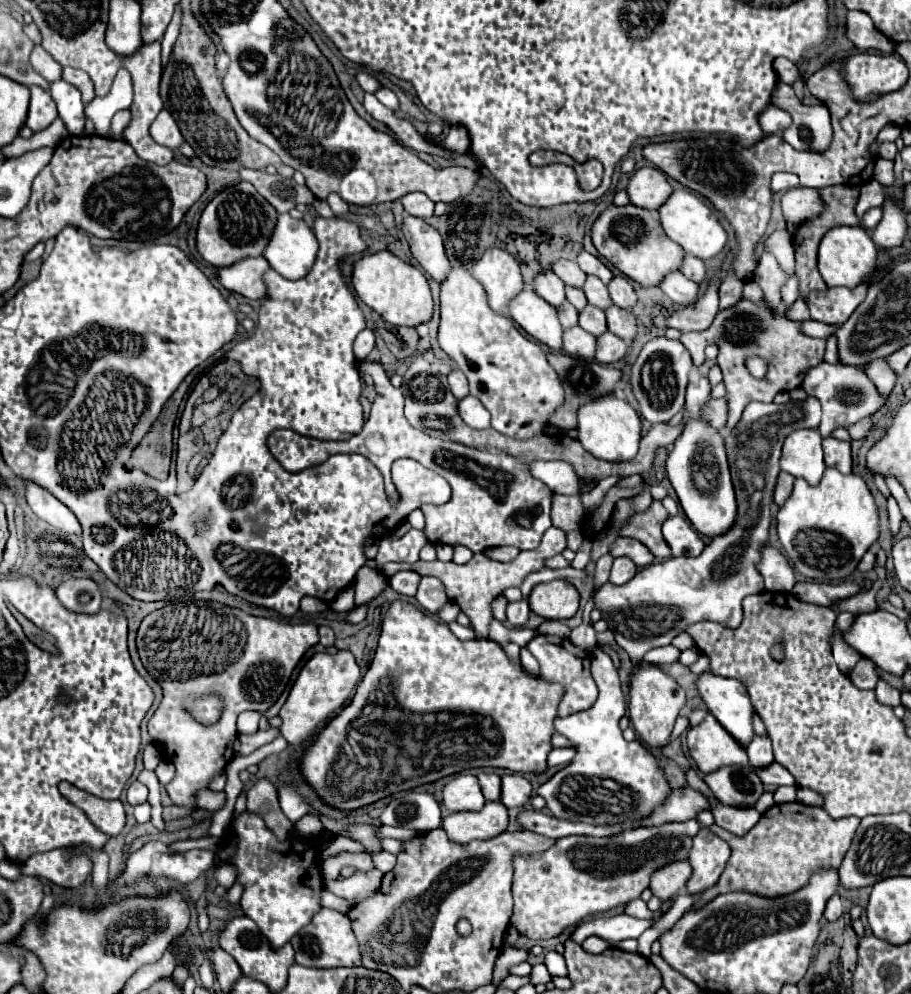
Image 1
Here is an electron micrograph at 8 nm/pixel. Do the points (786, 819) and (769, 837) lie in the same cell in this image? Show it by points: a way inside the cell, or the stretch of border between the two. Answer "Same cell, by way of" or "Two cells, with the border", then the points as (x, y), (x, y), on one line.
Same cell, by way of (775, 824)

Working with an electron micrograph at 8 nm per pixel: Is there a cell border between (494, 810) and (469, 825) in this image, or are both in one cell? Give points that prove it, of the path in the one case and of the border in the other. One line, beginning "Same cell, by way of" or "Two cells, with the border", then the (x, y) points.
Same cell, by way of (481, 819)

